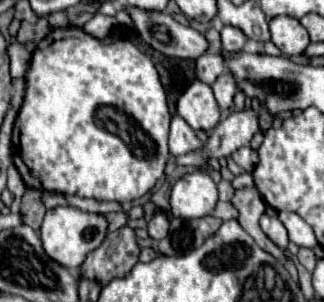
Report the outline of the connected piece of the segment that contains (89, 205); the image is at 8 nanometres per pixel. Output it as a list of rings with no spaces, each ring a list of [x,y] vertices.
[[[67,197],[67,201],[71,205],[75,205],[81,211],[89,211],[89,213],[111,213],[111,211],[123,211],[119,203],[99,203],[93,199],[79,199],[79,197]]]

